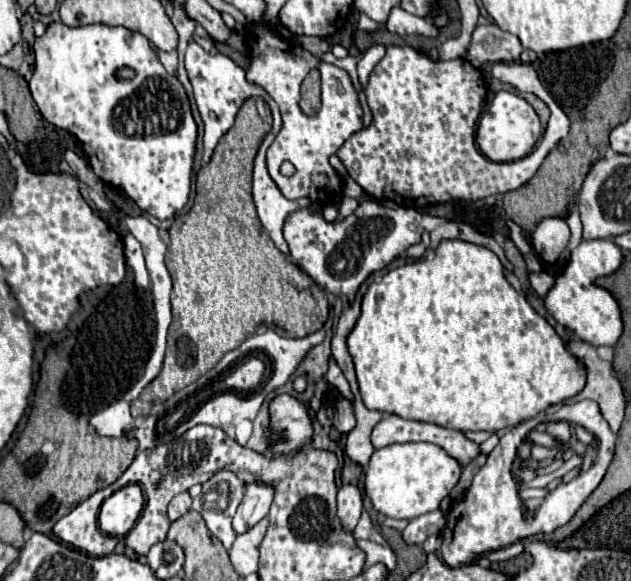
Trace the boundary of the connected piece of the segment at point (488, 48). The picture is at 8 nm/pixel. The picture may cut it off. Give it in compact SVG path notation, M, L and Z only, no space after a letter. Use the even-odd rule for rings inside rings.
M488 24L476 26L466 58L474 66L482 66L484 62L518 62L522 50L514 34L500 30L496 24Z

